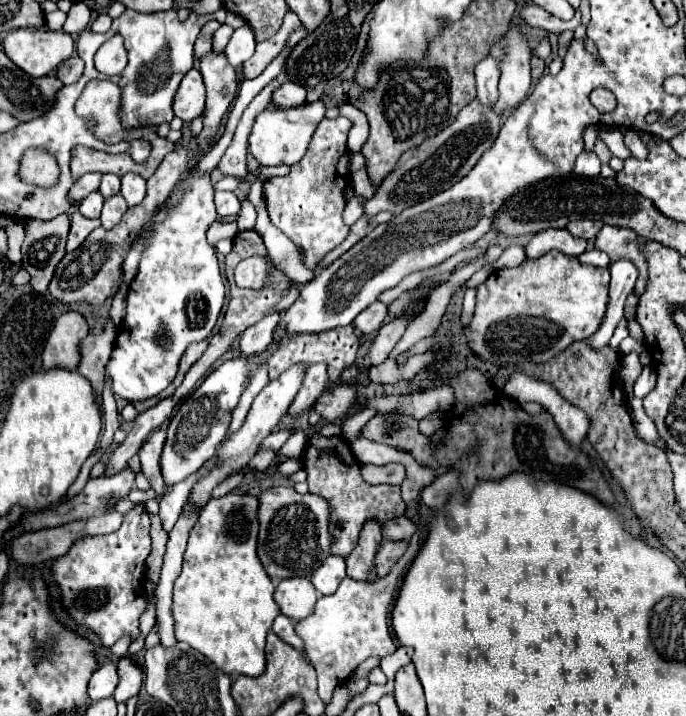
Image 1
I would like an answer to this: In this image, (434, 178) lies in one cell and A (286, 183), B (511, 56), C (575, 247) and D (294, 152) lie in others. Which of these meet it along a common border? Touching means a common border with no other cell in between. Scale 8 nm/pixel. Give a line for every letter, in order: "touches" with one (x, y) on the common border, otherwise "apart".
A: touches (334, 248)
B: touches (496, 112)
C: apart
D: apart

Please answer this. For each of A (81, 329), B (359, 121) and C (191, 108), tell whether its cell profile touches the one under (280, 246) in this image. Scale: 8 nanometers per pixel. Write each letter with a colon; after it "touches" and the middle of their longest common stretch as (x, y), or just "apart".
A: apart
B: apart
C: apart

